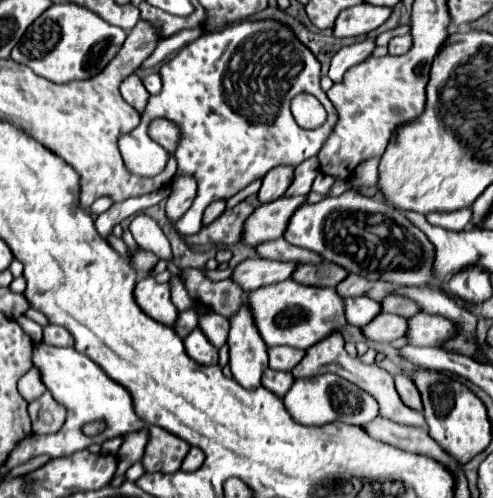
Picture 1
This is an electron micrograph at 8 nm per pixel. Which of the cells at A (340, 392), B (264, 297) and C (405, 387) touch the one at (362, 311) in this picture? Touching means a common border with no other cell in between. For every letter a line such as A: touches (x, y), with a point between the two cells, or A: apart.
A: apart
B: touches (344, 311)
C: apart

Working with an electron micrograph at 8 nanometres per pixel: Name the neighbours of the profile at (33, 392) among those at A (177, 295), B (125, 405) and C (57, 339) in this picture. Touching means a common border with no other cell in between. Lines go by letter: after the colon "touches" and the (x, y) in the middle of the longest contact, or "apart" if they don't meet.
A: apart
B: touches (40, 377)
C: apart

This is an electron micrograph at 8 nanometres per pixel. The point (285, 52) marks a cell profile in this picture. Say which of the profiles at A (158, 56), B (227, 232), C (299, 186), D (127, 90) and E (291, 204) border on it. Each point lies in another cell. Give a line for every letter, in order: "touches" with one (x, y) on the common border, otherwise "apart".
A: touches (191, 41)
B: touches (194, 234)
C: touches (305, 159)
D: touches (146, 103)
E: apart

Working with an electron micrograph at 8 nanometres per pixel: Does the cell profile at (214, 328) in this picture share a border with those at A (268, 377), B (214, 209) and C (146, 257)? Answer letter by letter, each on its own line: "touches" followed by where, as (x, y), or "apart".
A: apart
B: apart
C: apart

